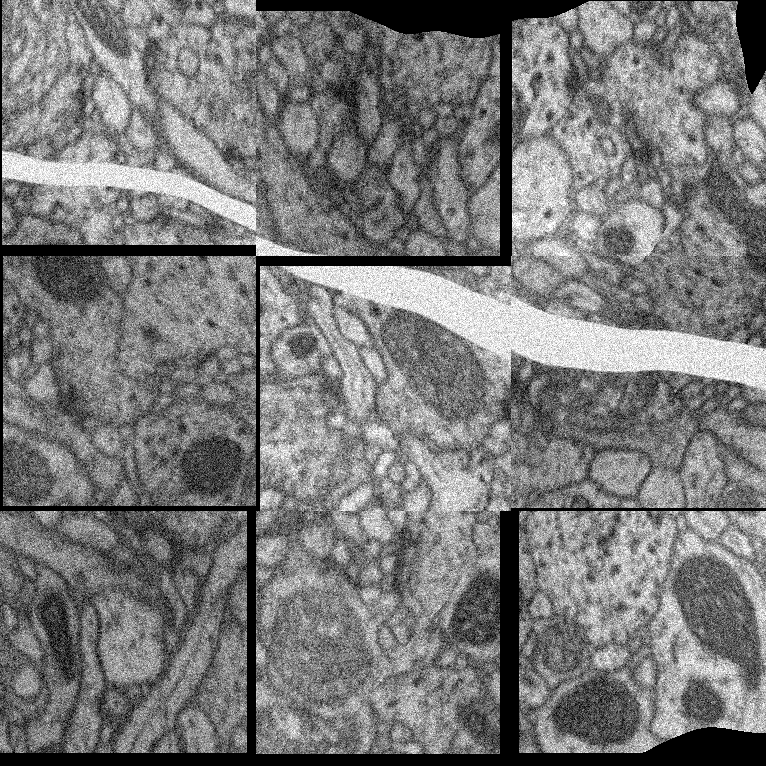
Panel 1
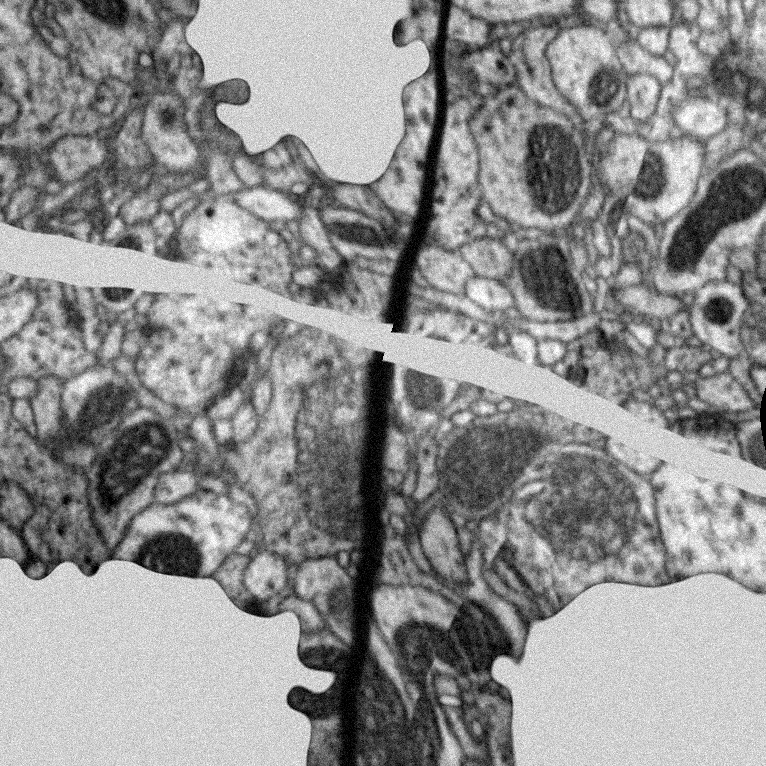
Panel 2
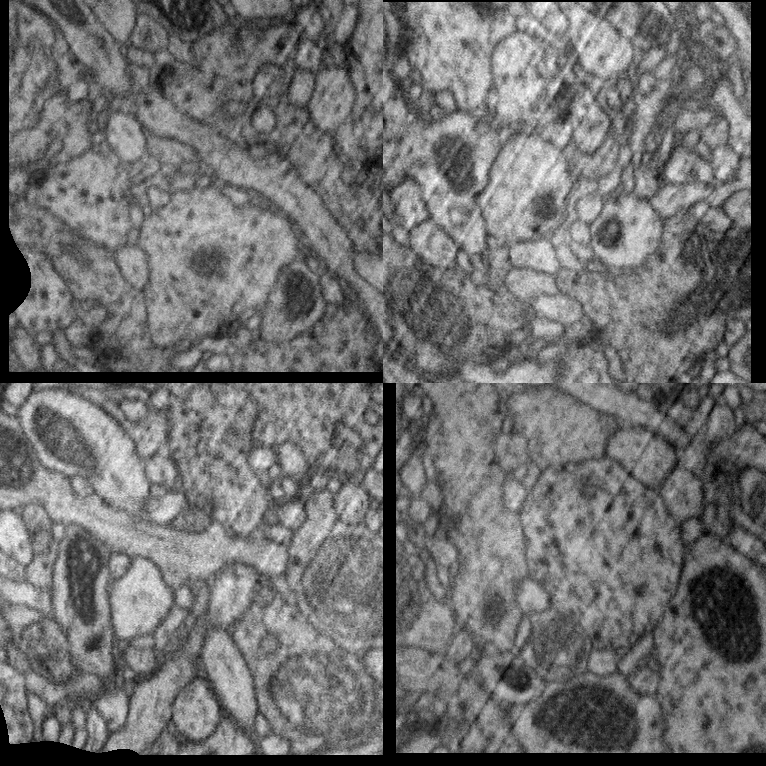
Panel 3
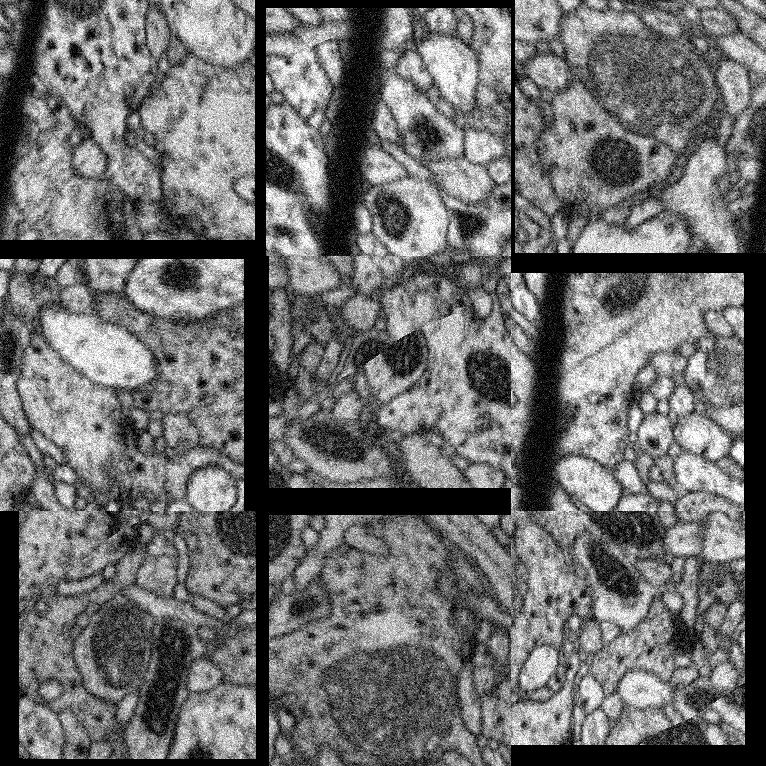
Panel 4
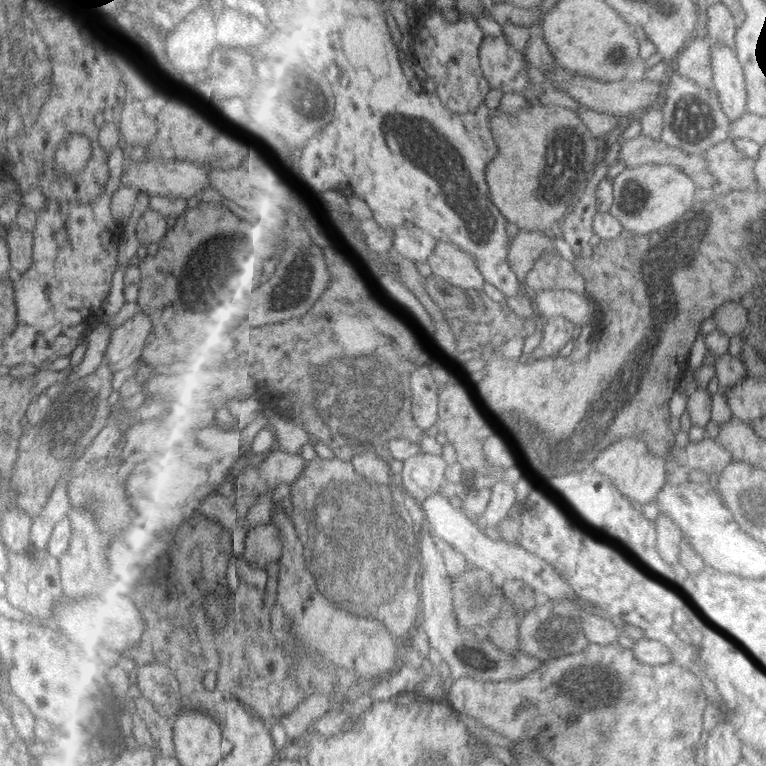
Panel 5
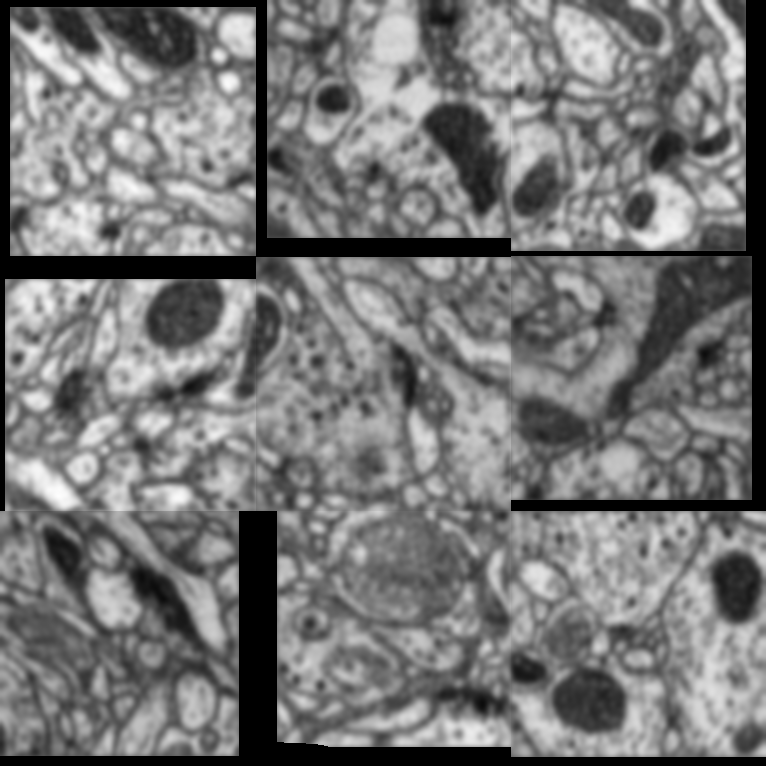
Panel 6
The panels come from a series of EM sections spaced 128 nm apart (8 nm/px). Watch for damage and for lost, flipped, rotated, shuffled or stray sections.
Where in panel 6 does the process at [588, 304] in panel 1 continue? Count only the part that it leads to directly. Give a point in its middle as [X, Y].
[588, 294]

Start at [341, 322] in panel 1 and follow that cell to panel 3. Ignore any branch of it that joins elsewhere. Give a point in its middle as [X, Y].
[380, 273]

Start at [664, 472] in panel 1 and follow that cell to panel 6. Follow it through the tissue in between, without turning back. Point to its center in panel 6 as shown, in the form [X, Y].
[691, 468]

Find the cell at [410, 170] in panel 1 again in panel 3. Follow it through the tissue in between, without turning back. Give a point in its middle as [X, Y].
[407, 200]

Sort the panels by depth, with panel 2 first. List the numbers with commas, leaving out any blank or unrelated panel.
2, 4, 5, 6, 3, 1

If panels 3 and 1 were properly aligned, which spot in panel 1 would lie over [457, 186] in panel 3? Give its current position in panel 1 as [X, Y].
[451, 193]

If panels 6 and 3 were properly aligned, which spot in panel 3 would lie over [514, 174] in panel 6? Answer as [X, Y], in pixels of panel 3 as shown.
[530, 178]

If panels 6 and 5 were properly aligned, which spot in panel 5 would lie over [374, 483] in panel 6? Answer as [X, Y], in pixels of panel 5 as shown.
[366, 426]

